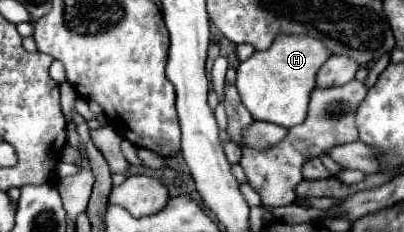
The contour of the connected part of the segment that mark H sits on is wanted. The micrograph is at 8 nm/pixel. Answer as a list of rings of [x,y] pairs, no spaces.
[[[280,34],[268,50],[256,50],[236,70],[236,88],[242,104],[250,110],[254,120],[272,122],[284,128],[292,128],[306,118],[310,92],[316,86],[316,74],[330,58],[330,50],[316,38]]]

